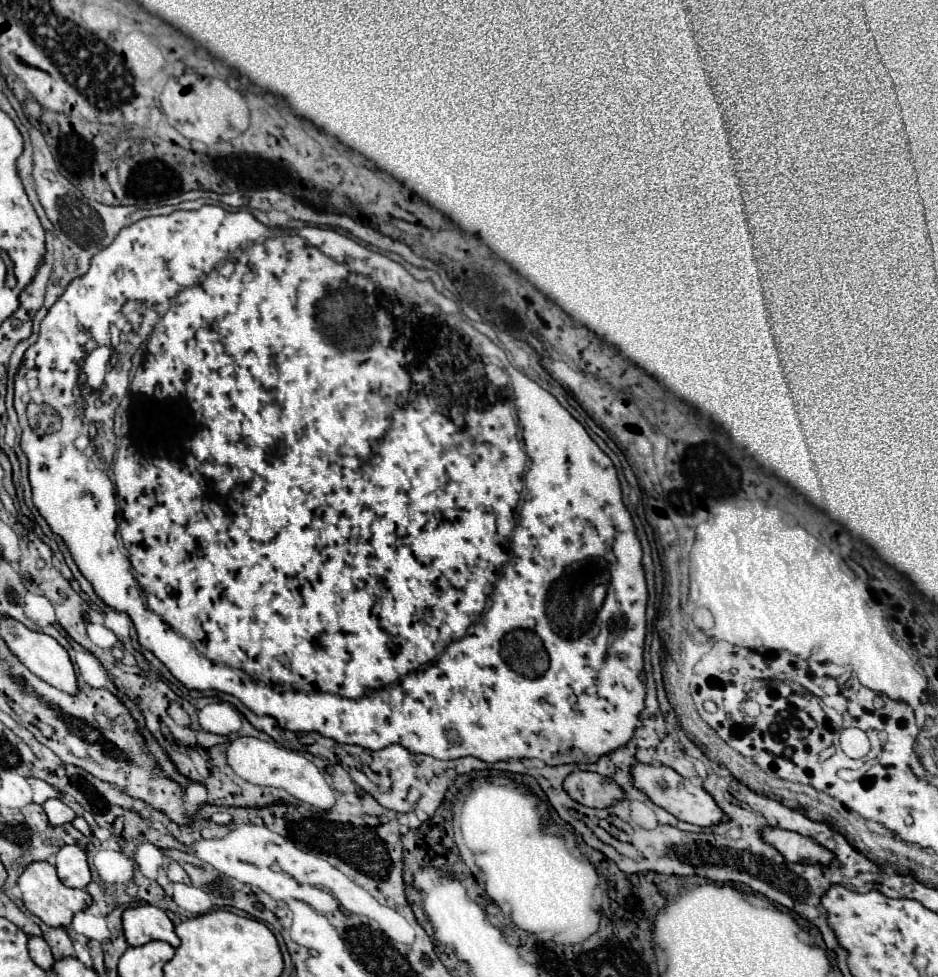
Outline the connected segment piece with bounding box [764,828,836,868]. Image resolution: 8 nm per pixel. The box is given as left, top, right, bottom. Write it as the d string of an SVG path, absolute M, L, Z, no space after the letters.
M766 828L764 840L772 844L788 862L800 862L800 864L820 864L828 868L836 856L828 852L828 848L816 844L808 836L800 836L796 832L780 830L780 828Z

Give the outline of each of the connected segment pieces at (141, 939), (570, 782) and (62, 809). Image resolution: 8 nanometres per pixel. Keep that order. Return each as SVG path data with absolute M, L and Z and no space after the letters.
M142 904L136 908L128 908L122 914L126 942L130 946L144 946L152 940L164 940L174 948L180 946L180 938L174 932L172 920L166 912L152 904Z
M572 772L564 780L564 790L576 802L592 808L608 808L612 802L624 798L624 790L612 778L600 776L596 772Z
M48 798L44 802L44 810L48 814L48 820L58 826L58 824L66 824L66 822L72 822L74 820L74 812L72 808L68 808L60 798Z

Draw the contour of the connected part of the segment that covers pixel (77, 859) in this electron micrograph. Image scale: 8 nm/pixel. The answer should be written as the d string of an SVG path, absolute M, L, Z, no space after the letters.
M64 846L56 854L56 870L62 884L70 888L86 888L92 880L86 852L80 846Z

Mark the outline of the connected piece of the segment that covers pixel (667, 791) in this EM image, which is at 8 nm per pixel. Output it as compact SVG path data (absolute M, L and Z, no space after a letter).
M636 764L632 768L632 776L634 776L634 784L636 788L640 788L644 794L648 794L648 798L662 806L666 812L674 814L678 820L708 828L714 824L722 824L728 822L728 816L722 812L722 808L716 804L716 800L712 800L712 796L696 782L682 778L678 772L674 772L668 766L650 766L650 764Z

